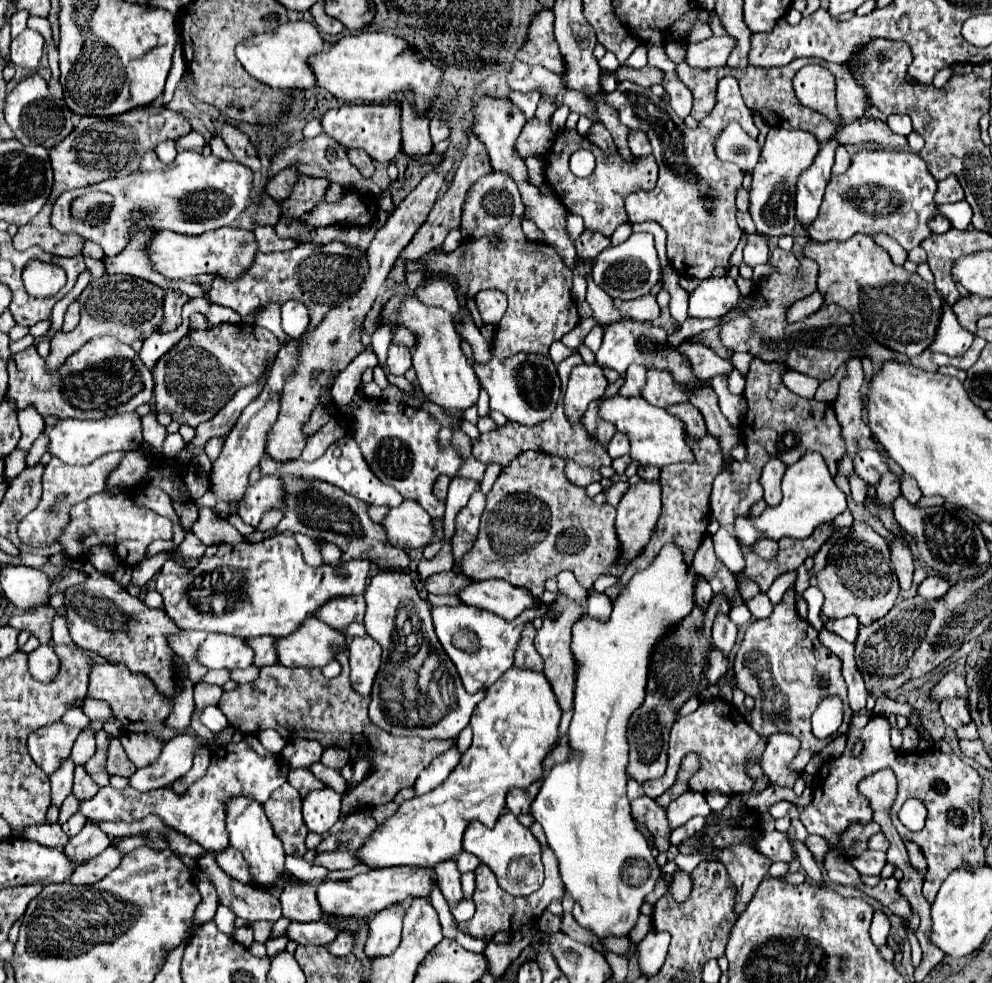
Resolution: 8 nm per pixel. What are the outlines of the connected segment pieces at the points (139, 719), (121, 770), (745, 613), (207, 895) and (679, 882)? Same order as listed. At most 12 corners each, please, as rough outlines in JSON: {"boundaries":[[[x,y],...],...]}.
{"boundaries":[[[93,664],[89,698],[103,698],[129,732],[169,740],[171,706],[143,674]],[[119,738],[107,754],[107,772],[129,778],[135,766],[127,758]],[[745,603],[733,607],[730,619],[741,626],[748,622],[751,613]],[[199,874],[201,902],[195,910],[197,930],[201,924],[213,920],[219,898],[213,884]],[[683,870],[673,874],[671,890],[675,900],[691,892],[691,878]]]}

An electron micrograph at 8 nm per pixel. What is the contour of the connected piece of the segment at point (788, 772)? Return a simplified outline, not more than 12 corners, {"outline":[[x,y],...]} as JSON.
{"outline":[[769,736],[761,768],[771,784],[793,788],[799,740]]}

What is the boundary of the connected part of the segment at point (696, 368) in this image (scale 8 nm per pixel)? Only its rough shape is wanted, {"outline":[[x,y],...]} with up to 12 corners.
{"outline":[[683,342],[679,354],[697,378],[733,370],[703,344]]}

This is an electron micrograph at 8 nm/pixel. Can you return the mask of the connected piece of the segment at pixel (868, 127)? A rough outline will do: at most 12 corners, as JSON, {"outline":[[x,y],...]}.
{"outline":[[861,118],[837,130],[841,144],[877,144],[907,150],[881,120]]}

